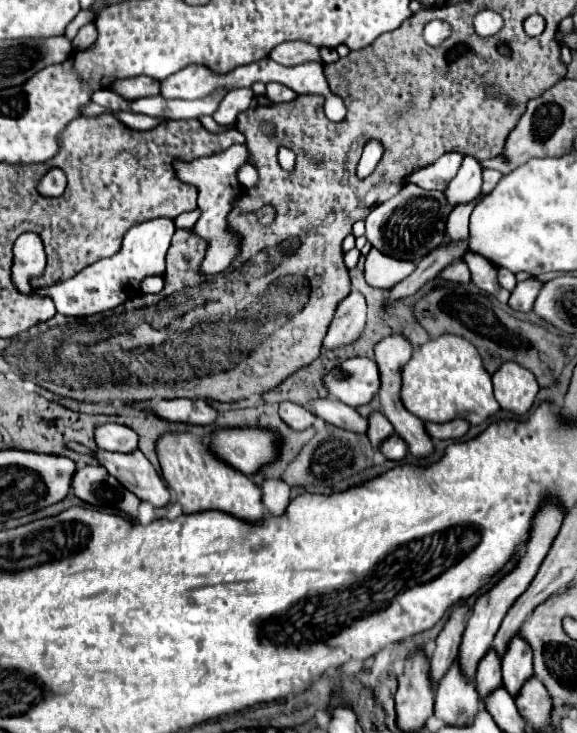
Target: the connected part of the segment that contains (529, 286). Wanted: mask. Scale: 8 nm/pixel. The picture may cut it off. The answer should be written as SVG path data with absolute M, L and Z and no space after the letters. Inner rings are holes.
M526 280L518 282L518 286L512 290L508 306L518 312L530 312L534 306L534 298L538 296L538 290L542 288L542 282L538 280Z

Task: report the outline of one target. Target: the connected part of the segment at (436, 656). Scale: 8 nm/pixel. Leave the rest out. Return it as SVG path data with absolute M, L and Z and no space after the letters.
M466 604L452 608L442 632L438 634L436 648L430 656L430 674L432 674L434 682L438 682L438 678L442 678L442 674L452 666L454 658L458 656L468 614L470 614L470 608Z

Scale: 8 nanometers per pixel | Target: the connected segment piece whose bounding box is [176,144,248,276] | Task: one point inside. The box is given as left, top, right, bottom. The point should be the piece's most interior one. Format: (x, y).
(215, 176)

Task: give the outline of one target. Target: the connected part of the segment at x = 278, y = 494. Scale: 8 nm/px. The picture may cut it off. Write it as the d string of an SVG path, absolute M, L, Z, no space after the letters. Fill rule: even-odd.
M264 480L262 502L270 516L282 516L290 502L290 488L286 488L286 482L282 480Z

